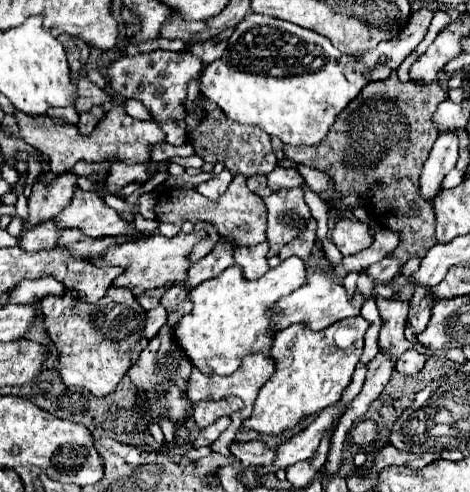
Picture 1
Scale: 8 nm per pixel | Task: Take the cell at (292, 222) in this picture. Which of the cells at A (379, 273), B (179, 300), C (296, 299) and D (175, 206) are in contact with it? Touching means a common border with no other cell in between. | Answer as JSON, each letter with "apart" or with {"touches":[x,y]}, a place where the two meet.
{"A":"apart","B":"apart","C":"apart","D":{"touches":[266,219]}}

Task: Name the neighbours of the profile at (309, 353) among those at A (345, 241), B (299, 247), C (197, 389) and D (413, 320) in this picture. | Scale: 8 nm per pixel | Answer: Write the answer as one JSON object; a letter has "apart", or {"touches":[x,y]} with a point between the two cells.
{"A":"apart","B":"apart","C":{"touches":[260,388]},"D":"apart"}

